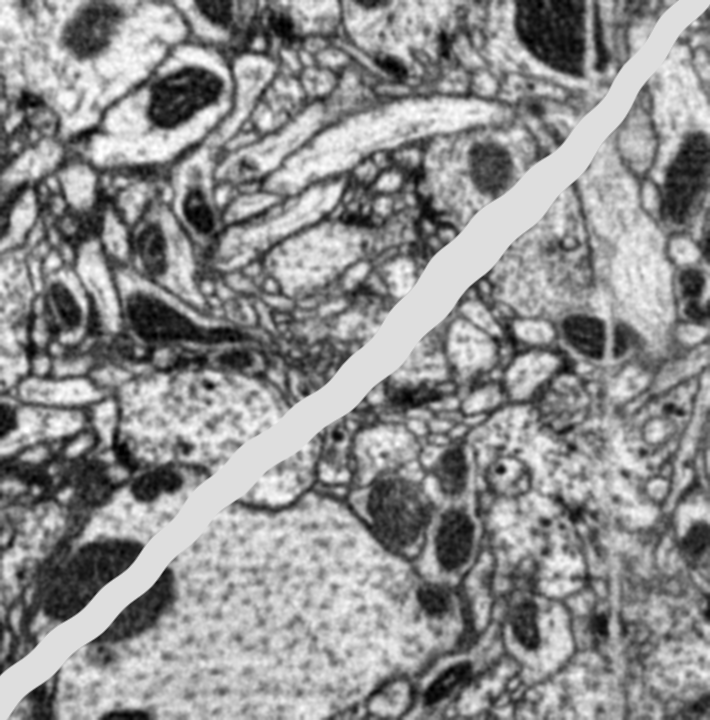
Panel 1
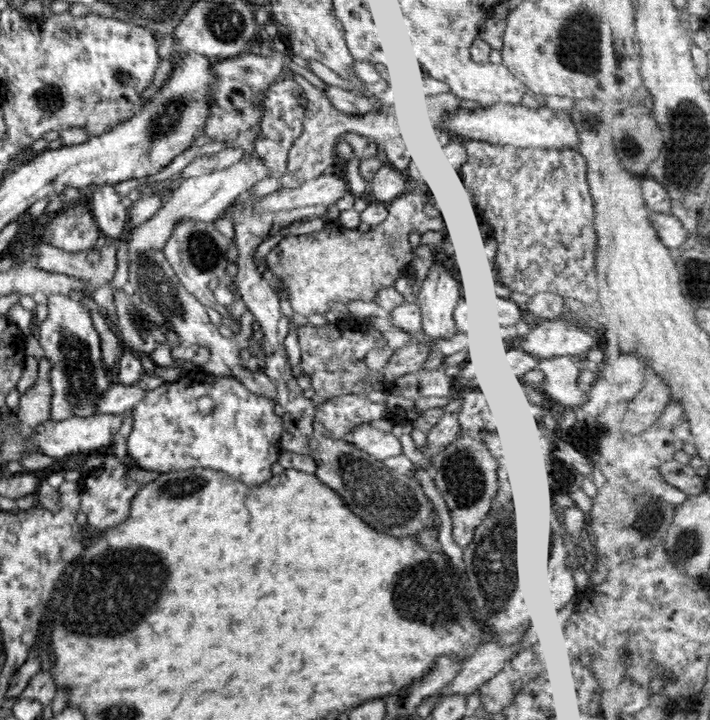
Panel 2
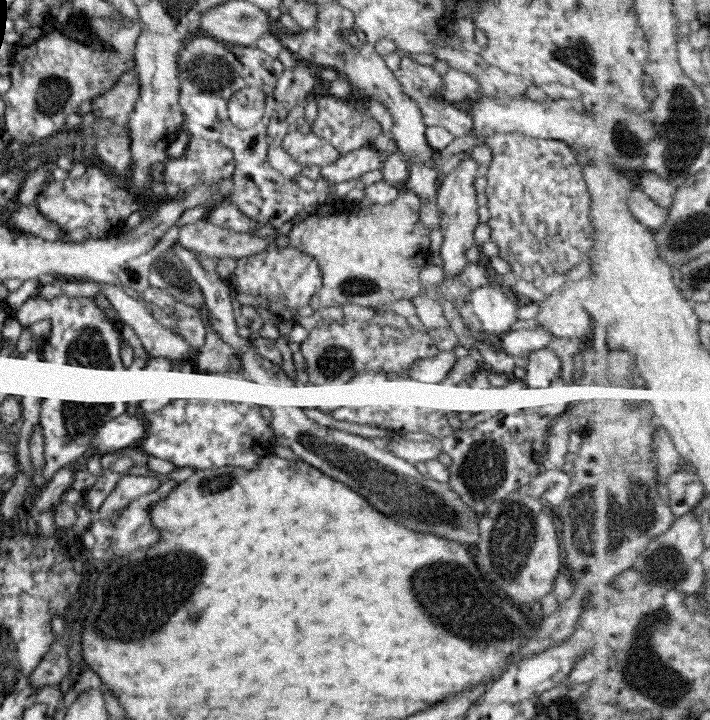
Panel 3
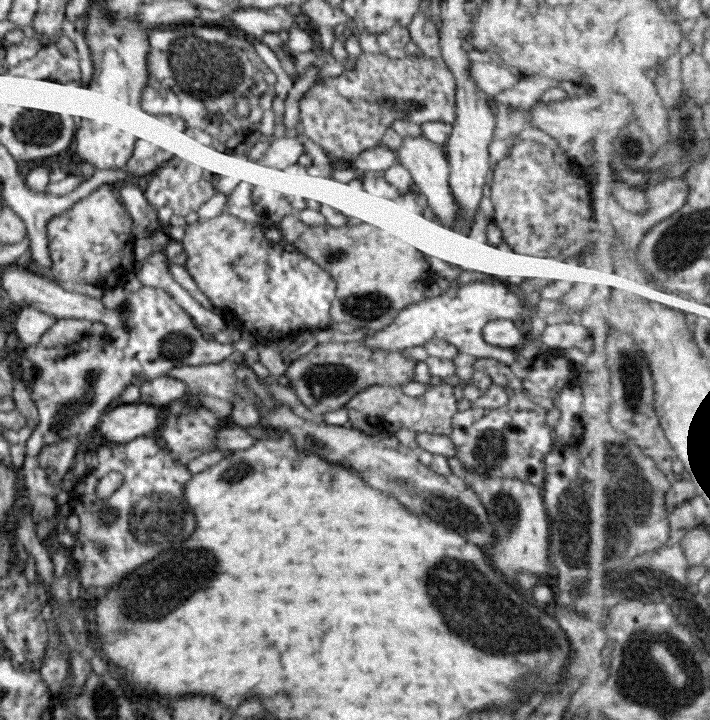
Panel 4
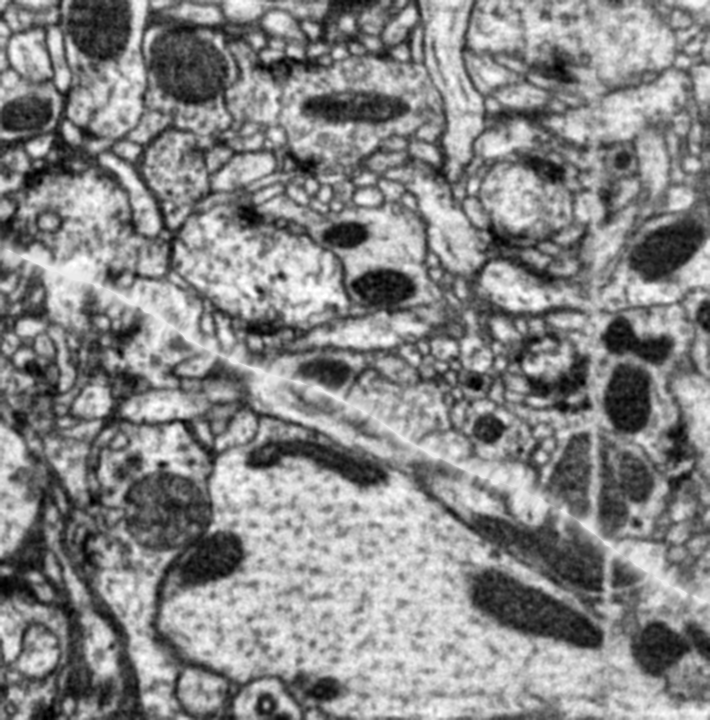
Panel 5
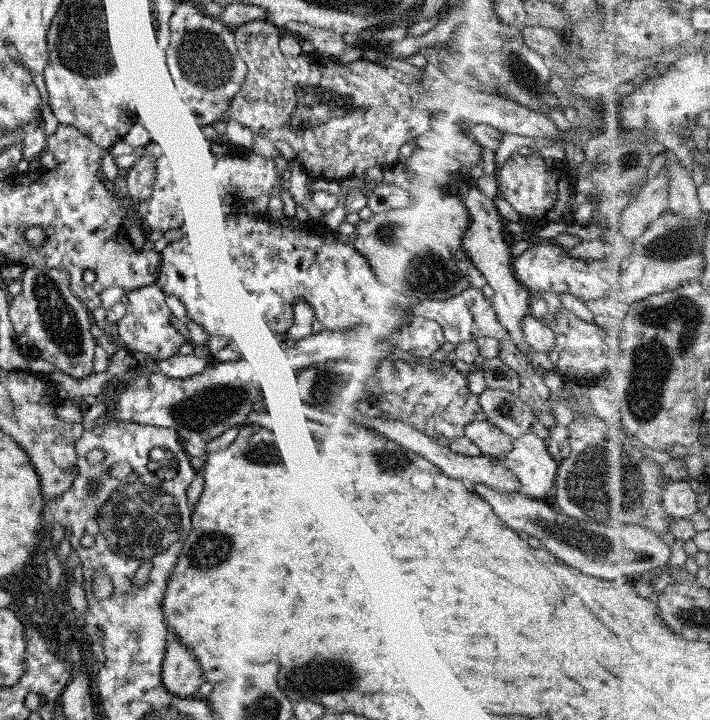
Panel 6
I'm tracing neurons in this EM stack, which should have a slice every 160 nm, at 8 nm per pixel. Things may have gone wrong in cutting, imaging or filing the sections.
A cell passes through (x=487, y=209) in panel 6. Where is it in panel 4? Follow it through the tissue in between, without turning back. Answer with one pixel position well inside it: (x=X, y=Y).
(x=428, y=163)

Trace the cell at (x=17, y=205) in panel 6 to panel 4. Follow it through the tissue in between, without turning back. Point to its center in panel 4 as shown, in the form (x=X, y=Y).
(x=93, y=242)

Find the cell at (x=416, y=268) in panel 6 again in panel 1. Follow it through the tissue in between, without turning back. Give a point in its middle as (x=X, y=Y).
(x=310, y=260)

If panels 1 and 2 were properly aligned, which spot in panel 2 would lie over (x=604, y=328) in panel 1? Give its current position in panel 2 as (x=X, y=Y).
(x=606, y=317)

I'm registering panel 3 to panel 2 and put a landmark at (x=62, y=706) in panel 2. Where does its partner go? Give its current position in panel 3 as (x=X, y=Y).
(x=75, y=714)

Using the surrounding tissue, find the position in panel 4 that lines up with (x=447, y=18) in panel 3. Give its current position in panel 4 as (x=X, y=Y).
(x=451, y=20)

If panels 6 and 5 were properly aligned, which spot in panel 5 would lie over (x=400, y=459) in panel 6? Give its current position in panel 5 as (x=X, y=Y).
(x=393, y=475)

